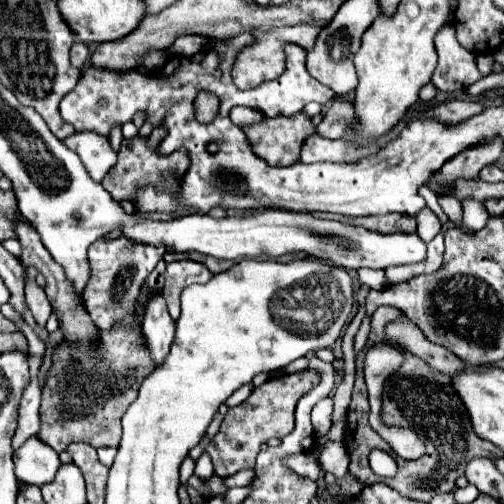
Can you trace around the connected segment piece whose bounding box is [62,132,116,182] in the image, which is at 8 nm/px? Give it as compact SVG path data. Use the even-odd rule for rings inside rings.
M74 132L62 142L80 156L88 174L96 182L102 182L108 170L116 164L116 152L112 150L108 136L100 136L96 132Z

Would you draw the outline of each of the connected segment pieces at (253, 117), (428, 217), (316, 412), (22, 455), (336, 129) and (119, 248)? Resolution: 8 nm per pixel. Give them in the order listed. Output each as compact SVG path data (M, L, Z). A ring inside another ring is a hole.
M234 106L230 110L230 120L236 126L244 126L244 124L252 124L252 122L262 120L262 114L256 112L256 110L252 110L252 108L246 108L246 106Z
M424 208L422 212L418 212L416 218L418 218L418 236L424 242L430 242L442 230L440 222L436 220L436 214L430 214L430 208Z
M330 396L320 400L312 408L312 424L320 436L330 430L330 426L332 426L332 398Z
M28 438L16 452L14 452L14 472L20 482L26 484L48 484L58 468L60 468L60 458L58 454L44 444L38 438Z
M336 98L334 104L330 106L330 110L326 112L326 116L322 118L322 122L316 126L316 132L320 132L320 136L332 138L332 140L342 138L344 134L348 134L352 122L354 122L352 102Z
M126 236L114 238L110 242L104 242L100 238L90 246L88 260L90 260L92 276L84 290L84 304L86 304L88 314L92 316L92 322L98 324L98 328L106 328L106 330L120 328L120 326L124 326L126 320L132 320L132 318L124 318L124 316L128 316L132 312L132 304L138 298L142 282L152 272L152 268L156 268L158 260L162 258L164 252L166 250L160 246L132 244L132 240L128 240Z

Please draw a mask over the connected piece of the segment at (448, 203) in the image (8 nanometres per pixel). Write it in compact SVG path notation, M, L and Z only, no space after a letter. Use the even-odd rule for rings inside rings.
M440 196L440 206L454 224L462 224L462 206L454 196Z

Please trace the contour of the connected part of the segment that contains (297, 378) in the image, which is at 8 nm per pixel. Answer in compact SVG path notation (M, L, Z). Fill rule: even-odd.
M302 370L296 374L286 374L276 380L268 380L254 388L254 392L234 408L228 408L218 434L210 440L206 452L214 462L214 474L220 478L232 476L242 468L254 468L254 460L260 452L264 438L282 438L294 430L294 408L300 396L310 392L320 382L318 372Z

